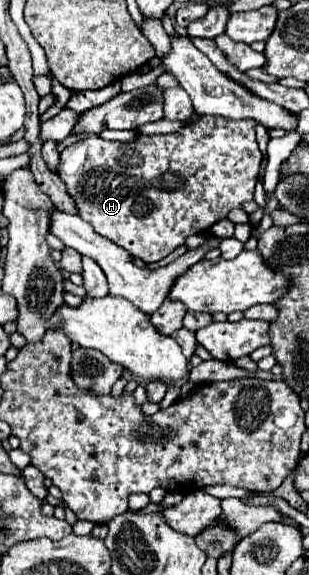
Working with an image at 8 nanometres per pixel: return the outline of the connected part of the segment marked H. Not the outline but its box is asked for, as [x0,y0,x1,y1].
[57,115,261,263]

